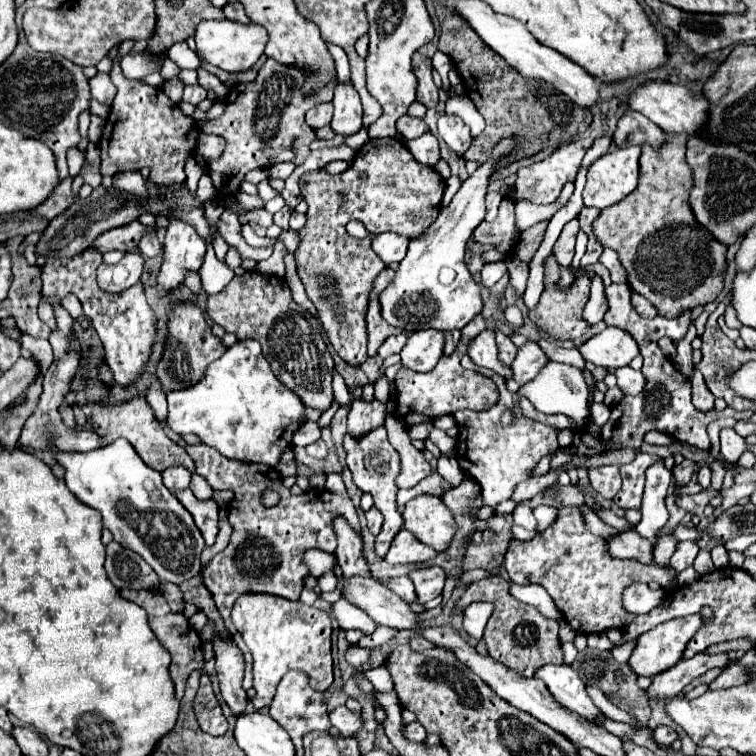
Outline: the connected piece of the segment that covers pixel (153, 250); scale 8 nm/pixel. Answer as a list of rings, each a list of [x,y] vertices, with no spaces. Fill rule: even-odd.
[[[144,234],[138,242],[138,250],[142,252],[142,256],[148,256],[148,258],[156,258],[162,254],[162,244],[158,242],[156,234]]]

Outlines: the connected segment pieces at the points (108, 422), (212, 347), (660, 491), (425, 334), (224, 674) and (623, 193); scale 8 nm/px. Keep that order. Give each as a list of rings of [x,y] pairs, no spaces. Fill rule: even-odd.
[[[132,398],[130,402],[118,404],[118,406],[102,406],[102,404],[94,404],[92,406],[92,418],[90,418],[94,432],[98,432],[98,436],[102,438],[100,446],[108,446],[112,444],[116,438],[126,438],[134,450],[138,452],[138,456],[154,470],[162,472],[170,466],[184,466],[190,472],[194,472],[194,462],[192,458],[186,454],[184,448],[180,448],[176,442],[172,442],[162,424],[154,418],[152,408],[148,406],[148,402],[144,398]]]
[[[180,304],[174,308],[170,314],[168,322],[168,342],[166,342],[166,352],[162,356],[162,362],[158,364],[158,378],[160,382],[186,382],[186,384],[196,384],[202,374],[206,372],[208,364],[218,360],[224,354],[224,346],[220,344],[220,338],[216,338],[210,332],[210,324],[200,312],[196,304]]]
[[[658,460],[646,470],[646,488],[642,502],[642,520],[636,526],[636,532],[648,538],[652,544],[656,542],[656,534],[668,522],[668,512],[664,506],[664,498],[668,494],[668,486],[672,482],[672,472],[664,466],[664,460]]]
[[[418,330],[418,334],[412,334],[400,352],[402,366],[416,370],[416,372],[430,372],[444,348],[444,334],[438,334],[438,330]]]
[[[216,638],[212,642],[214,642],[214,650],[216,650],[216,672],[218,672],[222,696],[226,700],[226,704],[230,706],[232,714],[240,716],[240,714],[244,714],[246,704],[248,704],[246,690],[242,688],[244,656],[238,650],[238,646],[234,646],[232,640]]]
[[[618,148],[592,162],[588,168],[586,188],[582,192],[584,206],[608,208],[624,200],[638,186],[640,148]]]

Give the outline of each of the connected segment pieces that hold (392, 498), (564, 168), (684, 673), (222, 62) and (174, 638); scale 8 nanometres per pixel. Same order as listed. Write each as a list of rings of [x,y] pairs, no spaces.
[[[378,428],[378,430],[372,430],[370,434],[366,434],[366,438],[362,440],[354,440],[354,438],[348,438],[348,434],[344,436],[344,448],[348,452],[346,456],[346,466],[348,470],[352,472],[352,482],[362,490],[362,492],[368,492],[372,494],[374,498],[374,504],[376,508],[380,508],[382,516],[384,516],[384,526],[382,526],[382,532],[376,536],[376,552],[388,552],[394,536],[402,530],[404,526],[404,518],[402,514],[398,512],[396,508],[396,492],[398,492],[398,486],[396,486],[396,476],[400,474],[400,456],[398,452],[390,446],[388,438],[386,438],[386,428]]]
[[[582,138],[582,140],[576,140],[572,144],[566,144],[566,146],[558,148],[546,160],[536,162],[532,166],[526,166],[526,168],[518,170],[514,192],[512,192],[510,198],[514,202],[518,202],[518,200],[530,200],[534,204],[552,204],[558,198],[558,194],[564,188],[564,184],[566,182],[574,182],[574,178],[578,174],[578,168],[582,164],[582,158],[584,158],[584,154],[586,154],[586,150],[590,146],[592,146],[592,138]]]
[[[700,652],[690,660],[680,660],[670,670],[654,676],[652,686],[648,688],[648,696],[650,698],[660,698],[660,700],[674,698],[694,678],[702,676],[706,670],[712,670],[712,668],[726,668],[728,662],[730,660],[728,660],[726,652],[720,652],[720,654],[704,654],[704,652]]]
[[[204,20],[198,24],[196,28],[196,46],[200,56],[212,64],[218,66],[226,72],[244,72],[248,68],[252,68],[258,58],[262,56],[266,42],[268,42],[268,32],[266,28],[258,26],[258,24],[238,24],[238,22],[230,22],[230,20]]]
[[[124,588],[120,590],[122,598],[142,606],[148,614],[148,622],[150,622],[150,628],[152,632],[158,636],[158,640],[162,642],[162,646],[170,652],[172,656],[172,664],[170,664],[170,676],[174,680],[174,686],[176,686],[176,694],[178,698],[182,698],[184,694],[184,684],[190,676],[192,670],[204,670],[204,656],[202,656],[202,640],[198,636],[198,632],[188,624],[188,620],[184,618],[184,614],[174,614],[166,600],[162,598],[162,594],[158,590],[130,590],[130,588]]]

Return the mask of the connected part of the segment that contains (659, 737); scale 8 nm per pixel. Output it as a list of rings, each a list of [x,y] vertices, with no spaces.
[[[658,726],[654,730],[654,736],[656,736],[656,742],[658,744],[666,744],[666,746],[670,746],[678,738],[676,730],[674,728],[668,728],[668,726]]]

